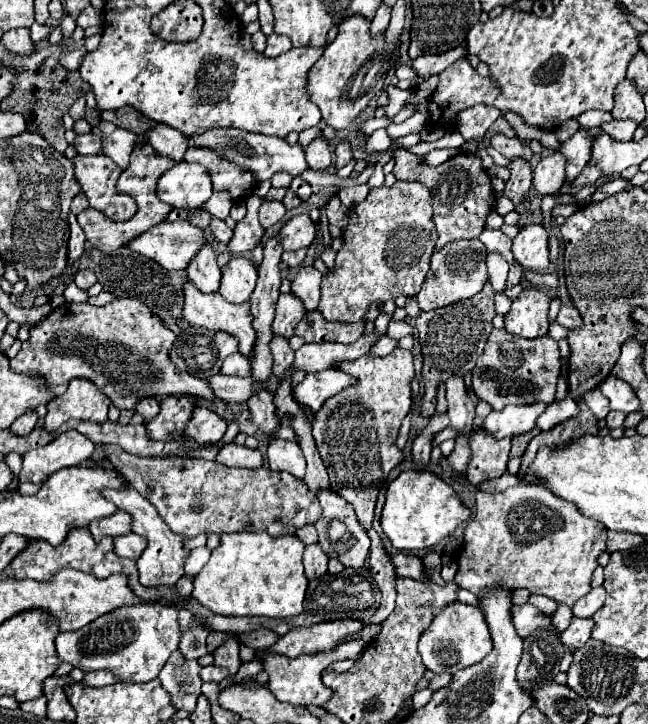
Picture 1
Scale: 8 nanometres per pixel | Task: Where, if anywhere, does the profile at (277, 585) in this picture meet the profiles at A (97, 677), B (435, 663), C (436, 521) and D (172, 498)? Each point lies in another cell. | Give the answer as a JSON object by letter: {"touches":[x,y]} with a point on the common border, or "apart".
{"A":"apart","B":"apart","C":"apart","D":{"touches":[258,532]}}

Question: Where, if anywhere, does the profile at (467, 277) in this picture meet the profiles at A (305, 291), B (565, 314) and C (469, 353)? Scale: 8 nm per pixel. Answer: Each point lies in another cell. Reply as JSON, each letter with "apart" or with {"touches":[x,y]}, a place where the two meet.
{"A":"apart","B":"apart","C":{"touches":[457,301]}}

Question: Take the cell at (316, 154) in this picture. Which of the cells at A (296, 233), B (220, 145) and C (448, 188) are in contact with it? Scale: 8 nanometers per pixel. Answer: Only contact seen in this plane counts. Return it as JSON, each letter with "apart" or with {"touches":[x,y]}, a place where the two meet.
{"A":"apart","B":{"touches":[305,158]},"C":"apart"}

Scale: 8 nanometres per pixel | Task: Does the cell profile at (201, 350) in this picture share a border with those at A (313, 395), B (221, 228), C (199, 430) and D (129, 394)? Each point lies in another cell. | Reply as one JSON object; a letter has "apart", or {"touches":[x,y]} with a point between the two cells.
{"A":"apart","B":"apart","C":"apart","D":{"touches":[178,368]}}

